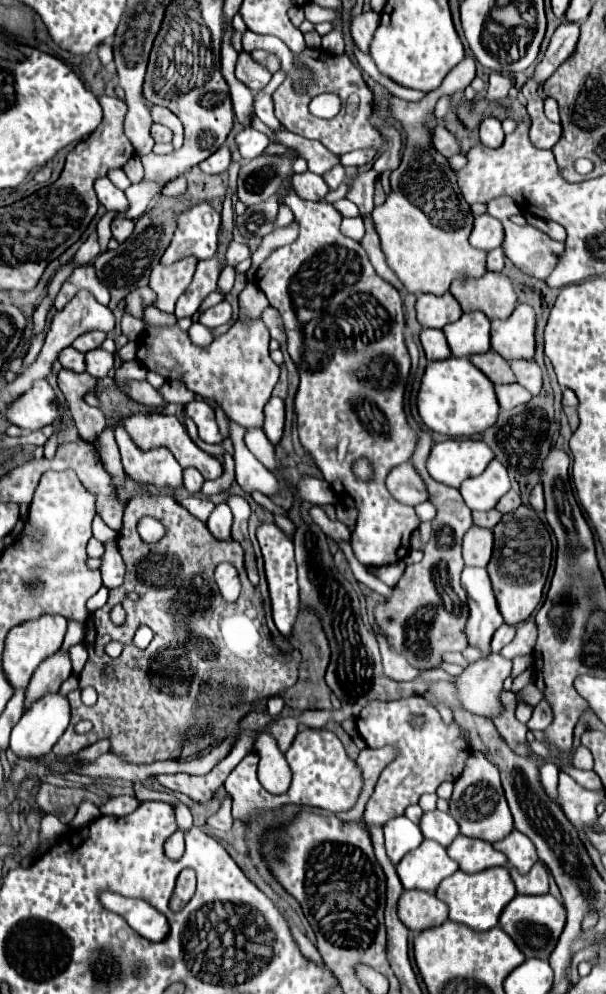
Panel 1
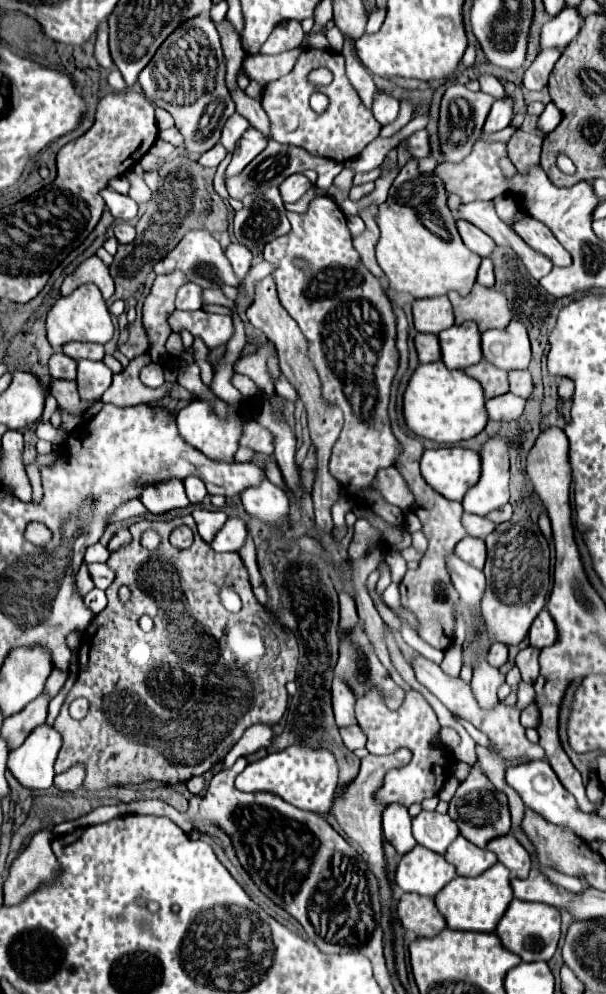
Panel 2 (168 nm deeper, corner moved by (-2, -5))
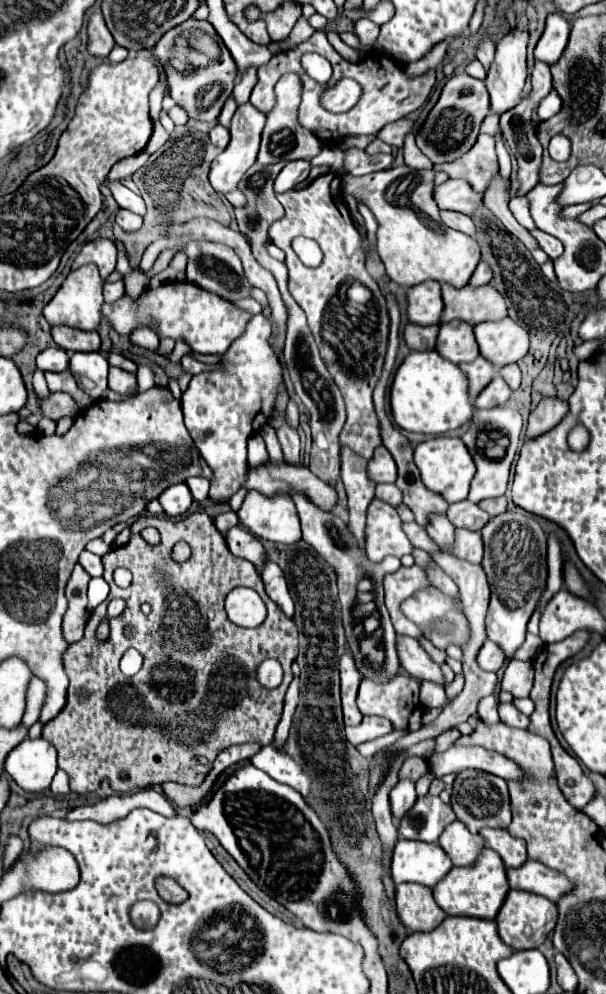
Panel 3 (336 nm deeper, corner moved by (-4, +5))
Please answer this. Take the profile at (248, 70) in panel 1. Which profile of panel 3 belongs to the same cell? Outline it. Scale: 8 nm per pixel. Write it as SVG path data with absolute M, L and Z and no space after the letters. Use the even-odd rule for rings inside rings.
M301 16L301 22L297 22L295 24L295 28L293 28L293 32L289 34L289 38L287 40L283 40L283 42L279 42L279 44L269 44L267 48L271 50L271 54L281 54L281 52L285 52L285 50L293 50L295 46L299 46L301 42L305 42L311 34L313 34L315 30L309 26L309 22Z

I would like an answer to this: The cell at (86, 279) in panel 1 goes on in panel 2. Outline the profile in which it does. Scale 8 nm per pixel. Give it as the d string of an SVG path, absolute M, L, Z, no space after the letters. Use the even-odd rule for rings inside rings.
M89 256L85 258L73 274L69 274L61 286L61 294L67 296L71 294L77 286L93 282L99 286L101 294L105 300L109 300L113 296L113 278L109 274L109 268L103 264L103 260L99 256Z

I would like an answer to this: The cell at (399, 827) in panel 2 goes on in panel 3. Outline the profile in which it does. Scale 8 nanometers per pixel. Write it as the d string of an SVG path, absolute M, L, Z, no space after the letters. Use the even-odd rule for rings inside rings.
M399 780L393 786L389 798L391 798L391 814L393 814L393 820L395 820L395 824L399 824L401 818L413 808L413 802L417 800L415 784L405 782L405 780Z

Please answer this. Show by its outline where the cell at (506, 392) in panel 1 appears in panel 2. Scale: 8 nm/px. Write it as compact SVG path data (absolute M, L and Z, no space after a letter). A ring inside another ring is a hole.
M507 392L507 394L501 394L501 396L487 400L485 408L487 408L489 420L509 422L509 420L517 420L521 416L521 412L525 408L525 400Z

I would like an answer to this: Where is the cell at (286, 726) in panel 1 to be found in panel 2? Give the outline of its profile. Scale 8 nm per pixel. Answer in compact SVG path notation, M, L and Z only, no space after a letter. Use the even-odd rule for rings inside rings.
M251 726L243 738L233 746L233 750L227 754L227 758L223 760L225 762L225 768L231 768L235 764L237 758L249 754L249 752L255 752L259 748L267 748L269 744L273 742L273 730L269 726Z

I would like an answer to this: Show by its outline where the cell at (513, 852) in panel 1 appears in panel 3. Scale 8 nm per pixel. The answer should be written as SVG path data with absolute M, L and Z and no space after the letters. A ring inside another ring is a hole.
M483 828L479 834L485 838L487 846L503 858L507 868L519 868L525 864L527 860L525 840L511 836L507 830L501 828Z

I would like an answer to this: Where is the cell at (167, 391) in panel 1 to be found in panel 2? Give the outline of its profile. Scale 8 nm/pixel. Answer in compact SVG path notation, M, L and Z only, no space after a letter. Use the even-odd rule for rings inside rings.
M137 356L131 360L133 364L129 364L123 372L113 376L113 384L107 388L107 392L103 394L103 402L115 404L115 406L137 406L137 404L149 404L149 402L157 402L163 396L169 394L169 390L173 388L173 384L165 382L161 388L147 388L141 380L139 380L139 370L141 364L137 362L149 362L149 356Z

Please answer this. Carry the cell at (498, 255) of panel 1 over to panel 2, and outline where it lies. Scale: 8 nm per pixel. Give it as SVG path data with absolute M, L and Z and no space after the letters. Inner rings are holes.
M483 258L481 266L479 266L479 274L477 274L477 284L491 288L495 284L495 276L493 276L493 262L489 258Z

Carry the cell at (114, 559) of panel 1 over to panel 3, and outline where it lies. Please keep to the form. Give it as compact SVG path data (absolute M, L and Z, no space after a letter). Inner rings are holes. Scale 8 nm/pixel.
M83 550L79 556L79 564L91 574L91 576L103 576L103 562L99 556Z

